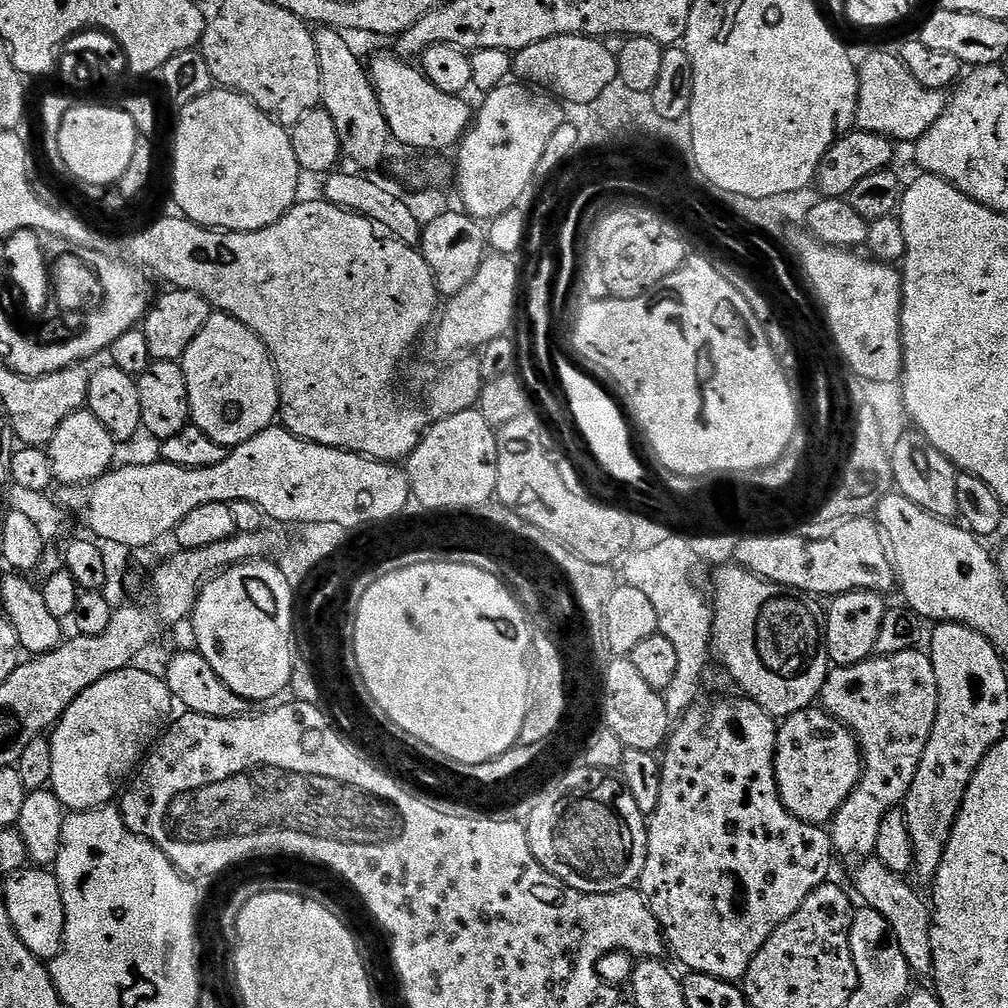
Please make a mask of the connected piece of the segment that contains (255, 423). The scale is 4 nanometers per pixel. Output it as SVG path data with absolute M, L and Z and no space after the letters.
M214 314L206 326L202 326L194 342L190 342L182 363L192 411L191 423L214 438L214 442L231 450L237 444L254 438L254 434L273 427L280 411L280 384L276 380L276 368L266 346L245 324L232 316Z

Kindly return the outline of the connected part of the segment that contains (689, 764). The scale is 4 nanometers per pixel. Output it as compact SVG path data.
M739 698L740 700L716 700L713 704L703 704L697 702L693 704L690 711L685 716L679 717L675 721L674 727L671 729L670 735L662 749L662 759L660 760L660 777L662 778L662 794L658 794L658 806L652 812L650 819L647 821L648 826L648 853L646 854L646 866L642 870L638 881L638 891L646 898L646 902L650 906L650 910L654 914L654 918L659 922L660 928L664 931L664 943L669 953L673 952L688 972L701 972L702 974L710 974L714 978L722 978L733 982L743 981L746 970L750 966L750 962L754 958L754 954L758 954L758 950L762 950L762 946L766 942L766 938L770 938L770 934L774 934L774 930L778 930L778 926L782 926L782 922L786 922L789 918L800 909L802 902L806 902L806 898L810 898L810 894L818 886L822 886L829 879L828 876L832 872L832 860L834 861L834 849L832 846L832 837L819 824L807 824L798 818L794 818L794 814L790 814L790 810L786 810L786 806L780 797L780 791L776 785L776 734L778 731L777 717L772 716L766 710L762 710L762 706L758 706L754 701L747 698Z

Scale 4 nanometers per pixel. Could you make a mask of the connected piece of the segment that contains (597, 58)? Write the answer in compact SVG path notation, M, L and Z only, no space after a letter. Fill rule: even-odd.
M555 36L542 42L534 42L534 46L526 46L522 51L515 53L514 72L524 84L535 86L559 98L563 103L590 103L618 80L616 58L614 54L606 51L606 46L599 39L590 36Z

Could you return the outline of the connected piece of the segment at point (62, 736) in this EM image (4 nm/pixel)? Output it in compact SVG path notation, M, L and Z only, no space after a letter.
M129 666L123 668L121 672L110 674L94 682L90 690L78 694L78 698L74 698L74 702L51 733L50 790L68 812L85 812L111 805L117 799L118 789L121 787L120 779L124 775L127 777L141 763L142 757L151 749L173 715L174 701L172 691L168 688L168 681L157 673L156 677L154 673L143 672L136 667Z

